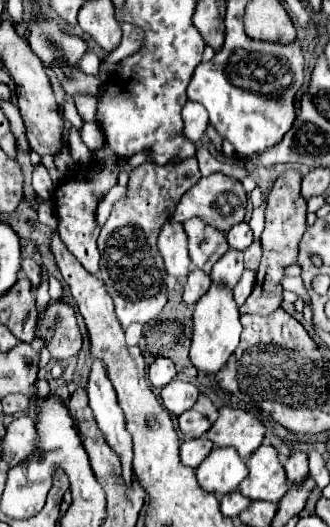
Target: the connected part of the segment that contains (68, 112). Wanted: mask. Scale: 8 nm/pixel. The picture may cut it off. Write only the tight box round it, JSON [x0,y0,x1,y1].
[63,94,81,130]

